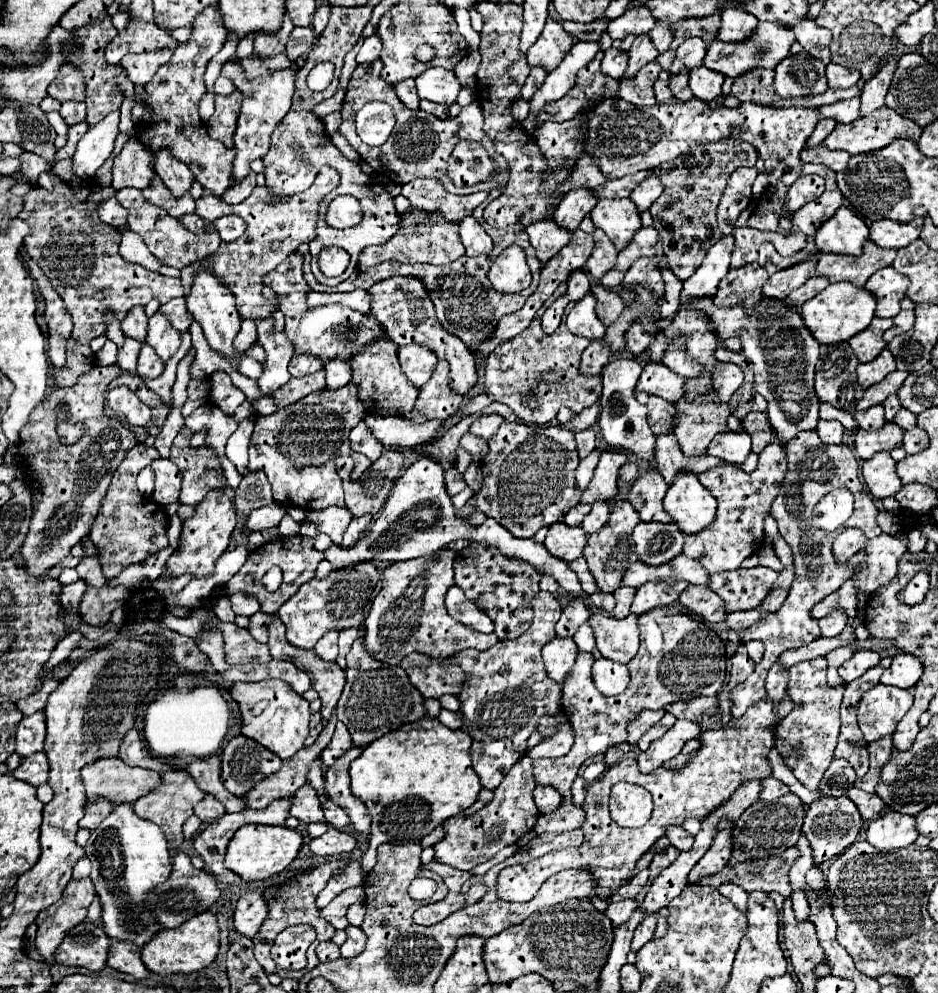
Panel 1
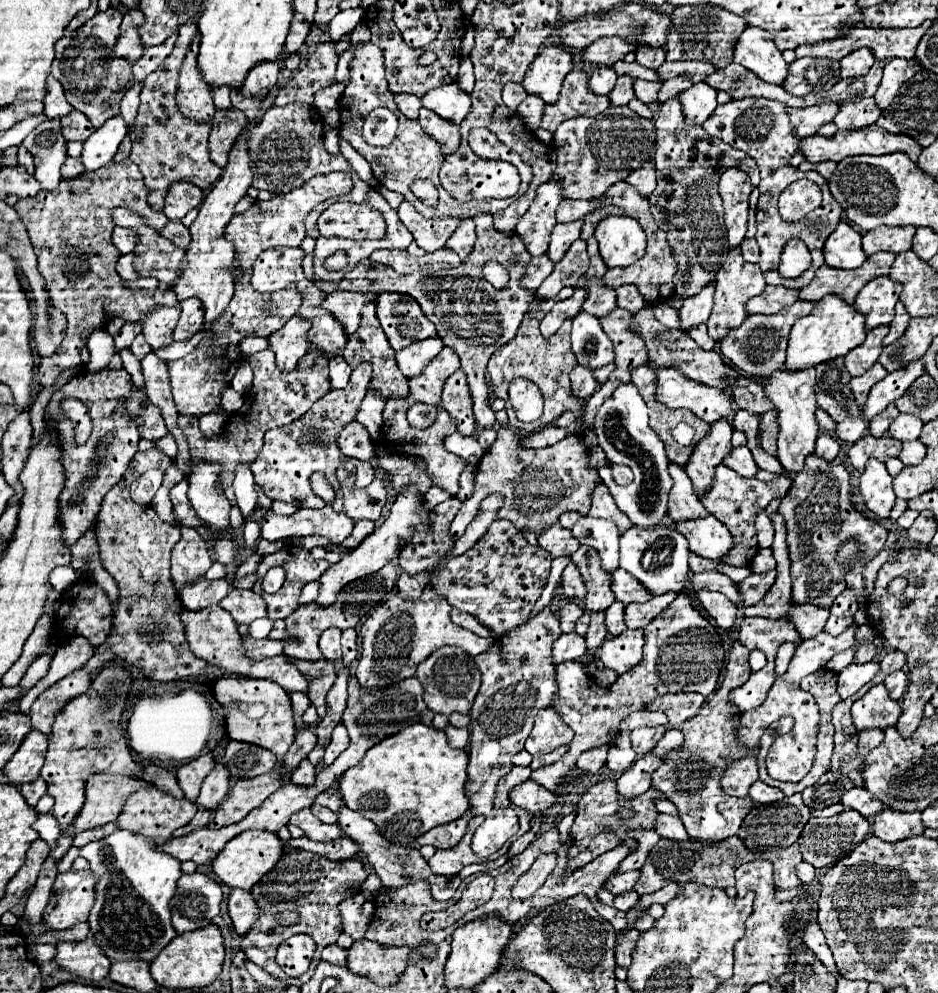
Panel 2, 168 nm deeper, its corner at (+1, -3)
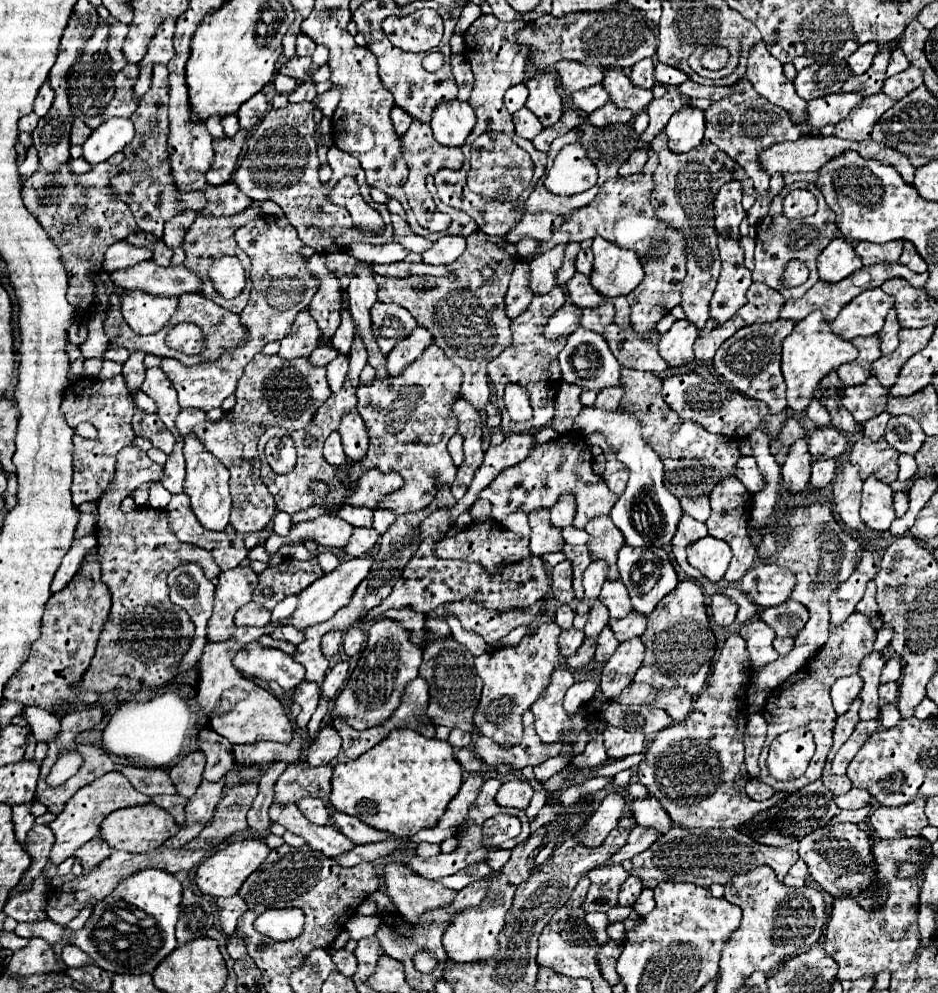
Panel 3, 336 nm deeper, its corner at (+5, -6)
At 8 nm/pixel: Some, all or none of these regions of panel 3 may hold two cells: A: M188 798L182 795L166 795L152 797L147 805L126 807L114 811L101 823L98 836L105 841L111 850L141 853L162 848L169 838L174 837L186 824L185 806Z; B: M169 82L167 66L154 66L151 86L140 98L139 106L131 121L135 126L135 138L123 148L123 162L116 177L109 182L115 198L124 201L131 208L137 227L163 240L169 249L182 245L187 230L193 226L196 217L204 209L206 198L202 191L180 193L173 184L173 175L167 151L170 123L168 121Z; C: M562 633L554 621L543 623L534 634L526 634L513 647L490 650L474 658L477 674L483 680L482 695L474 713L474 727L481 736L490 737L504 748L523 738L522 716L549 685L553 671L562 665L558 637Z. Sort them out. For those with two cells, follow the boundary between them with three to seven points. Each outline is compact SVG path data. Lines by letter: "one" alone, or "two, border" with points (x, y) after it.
A: two, border (151, 802), (163, 808), (180, 827)
B: two, border (198, 213), (191, 208), (177, 212), (163, 225), (162, 238)
C: one

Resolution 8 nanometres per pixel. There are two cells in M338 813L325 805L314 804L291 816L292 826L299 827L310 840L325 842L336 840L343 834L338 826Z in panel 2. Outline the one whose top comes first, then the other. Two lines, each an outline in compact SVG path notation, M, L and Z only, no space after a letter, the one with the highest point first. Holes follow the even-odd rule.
M314 804L310 806L311 811L321 822L329 825L338 825L339 817L338 813L333 812L330 808L327 808L325 805Z
M311 807L295 812L291 816L292 826L299 827L310 840L325 842L336 840L343 834L338 825L329 825L321 822L311 811Z

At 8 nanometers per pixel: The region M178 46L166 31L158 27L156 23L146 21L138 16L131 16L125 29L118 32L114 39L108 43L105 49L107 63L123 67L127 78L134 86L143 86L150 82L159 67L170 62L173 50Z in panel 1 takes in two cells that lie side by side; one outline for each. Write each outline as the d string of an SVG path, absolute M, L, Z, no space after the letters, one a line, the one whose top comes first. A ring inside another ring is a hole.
M130 15L125 29L106 46L105 58L107 63L119 65L128 53L140 54L163 48L174 50L177 46L178 43L156 23Z
M163 48L140 54L128 53L122 57L121 66L127 78L134 86L143 86L150 82L159 67L170 62L173 49Z

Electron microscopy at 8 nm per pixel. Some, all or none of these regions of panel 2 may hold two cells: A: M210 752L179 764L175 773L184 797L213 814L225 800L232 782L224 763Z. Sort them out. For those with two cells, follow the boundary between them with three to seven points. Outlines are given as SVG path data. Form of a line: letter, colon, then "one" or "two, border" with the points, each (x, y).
A: two, border (217, 759), (211, 771), (204, 778), (196, 800)

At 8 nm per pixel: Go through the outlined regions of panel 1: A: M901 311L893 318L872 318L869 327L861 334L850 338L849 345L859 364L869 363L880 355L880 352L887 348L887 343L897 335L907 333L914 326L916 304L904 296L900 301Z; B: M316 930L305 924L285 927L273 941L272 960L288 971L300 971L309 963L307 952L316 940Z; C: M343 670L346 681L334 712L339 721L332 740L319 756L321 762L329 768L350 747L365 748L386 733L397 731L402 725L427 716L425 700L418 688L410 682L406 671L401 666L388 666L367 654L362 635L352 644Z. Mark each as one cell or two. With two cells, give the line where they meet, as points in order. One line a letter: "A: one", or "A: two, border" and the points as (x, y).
A: two, border (893, 318), (892, 324), (882, 334), (883, 340), (886, 343)
B: one
C: two, border (339, 719), (347, 729), (353, 745)

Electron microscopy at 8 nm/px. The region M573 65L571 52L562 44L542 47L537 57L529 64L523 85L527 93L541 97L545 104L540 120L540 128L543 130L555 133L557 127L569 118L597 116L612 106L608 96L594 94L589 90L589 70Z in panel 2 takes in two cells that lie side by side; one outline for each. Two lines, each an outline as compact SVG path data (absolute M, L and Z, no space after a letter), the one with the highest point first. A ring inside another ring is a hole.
M565 45L544 46L537 57L529 64L523 85L527 93L542 98L544 104L558 99L562 82L571 69L574 69L572 54Z
M580 66L567 73L558 99L544 105L540 128L555 133L557 127L569 118L597 116L612 106L608 96L589 90L589 77L589 70Z

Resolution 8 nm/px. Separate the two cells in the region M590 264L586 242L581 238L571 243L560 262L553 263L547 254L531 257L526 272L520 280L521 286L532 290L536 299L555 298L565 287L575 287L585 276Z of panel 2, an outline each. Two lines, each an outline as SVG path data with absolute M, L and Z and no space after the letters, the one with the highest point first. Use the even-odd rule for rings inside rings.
M581 238L571 243L569 250L560 262L554 263L551 274L534 293L536 299L546 300L555 298L565 287L575 287L580 278L585 276L590 264L586 242Z
M546 253L531 257L531 261L526 266L526 272L520 280L521 286L535 293L543 281L545 281L545 278L551 274L553 267L554 263L550 261Z

